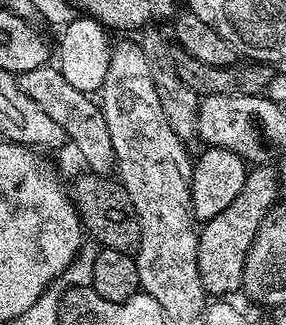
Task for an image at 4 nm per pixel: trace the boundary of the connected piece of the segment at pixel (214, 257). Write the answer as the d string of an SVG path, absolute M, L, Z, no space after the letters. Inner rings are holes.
M248 182L240 186L240 194L236 194L236 198L232 198L232 203L224 210L220 210L216 218L201 225L202 232L197 233L198 274L204 290L211 297L226 298L229 297L229 292L239 291L246 254L267 211L268 204L262 201L261 186Z

